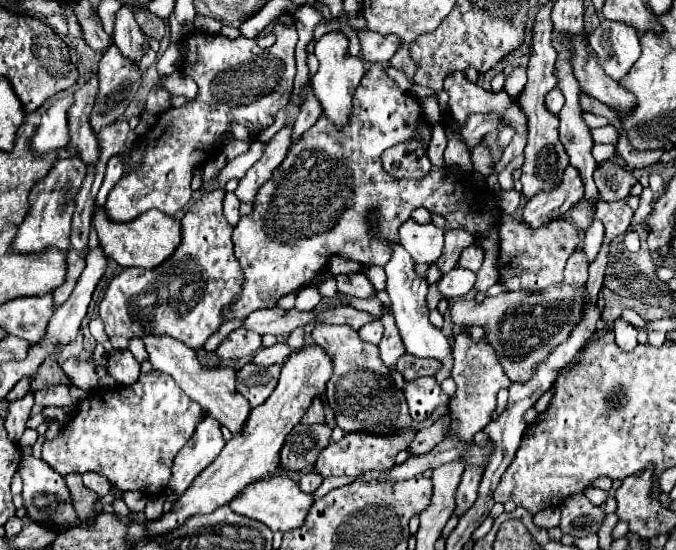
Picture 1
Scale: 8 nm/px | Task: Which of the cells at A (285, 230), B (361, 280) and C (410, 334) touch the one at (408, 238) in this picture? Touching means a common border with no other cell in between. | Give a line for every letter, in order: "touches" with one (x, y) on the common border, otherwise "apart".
A: touches (398, 230)
B: apart
C: touches (407, 252)

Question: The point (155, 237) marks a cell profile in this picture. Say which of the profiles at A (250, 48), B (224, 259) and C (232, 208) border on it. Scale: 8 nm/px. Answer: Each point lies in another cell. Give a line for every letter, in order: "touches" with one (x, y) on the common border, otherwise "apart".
A: touches (135, 217)
B: touches (163, 261)
C: apart

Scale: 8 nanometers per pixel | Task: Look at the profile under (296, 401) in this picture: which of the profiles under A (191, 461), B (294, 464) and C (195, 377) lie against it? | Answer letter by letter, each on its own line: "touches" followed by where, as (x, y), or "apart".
A: touches (203, 469)
B: touches (284, 442)
C: touches (244, 423)

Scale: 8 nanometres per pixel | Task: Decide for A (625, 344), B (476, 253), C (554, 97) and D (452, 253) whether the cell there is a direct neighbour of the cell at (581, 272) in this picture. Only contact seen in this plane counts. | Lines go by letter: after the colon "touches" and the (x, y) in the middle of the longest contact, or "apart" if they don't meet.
A: apart
B: apart
C: apart
D: apart

